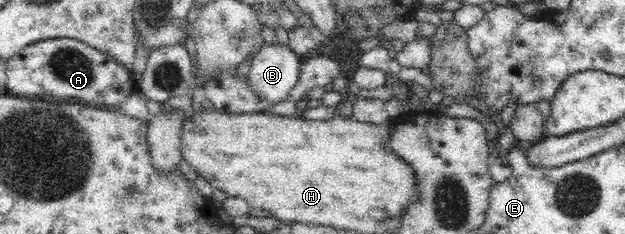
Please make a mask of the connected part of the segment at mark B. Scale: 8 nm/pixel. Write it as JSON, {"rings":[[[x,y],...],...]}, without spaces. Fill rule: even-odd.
{"rings":[[[266,42],[254,52],[247,79],[258,96],[278,104],[290,98],[299,68],[300,57],[290,46]]]}

